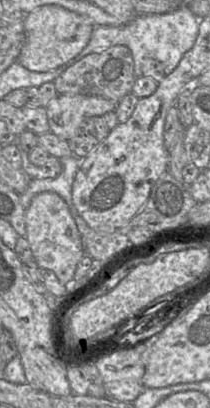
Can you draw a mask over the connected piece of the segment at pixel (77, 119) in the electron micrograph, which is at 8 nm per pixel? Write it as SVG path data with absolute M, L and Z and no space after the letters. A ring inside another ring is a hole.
M58 94L45 106L50 132L66 141L72 139L82 122L92 116L114 111L117 103L89 95Z

